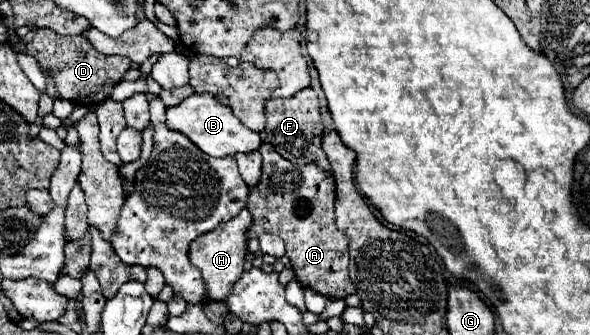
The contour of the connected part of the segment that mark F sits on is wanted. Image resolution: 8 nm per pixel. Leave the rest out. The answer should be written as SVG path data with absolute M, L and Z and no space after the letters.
M304 88L296 92L290 98L282 100L268 100L264 104L266 108L266 134L268 142L278 150L280 156L294 164L308 164L308 162L318 162L324 170L330 172L330 164L326 160L326 154L322 150L322 120L320 120L320 104L318 96L312 88Z

